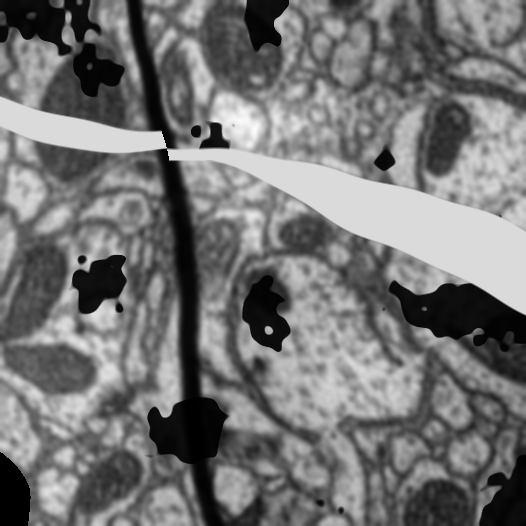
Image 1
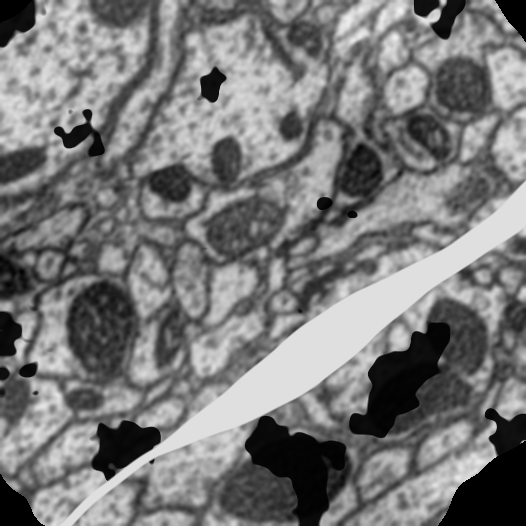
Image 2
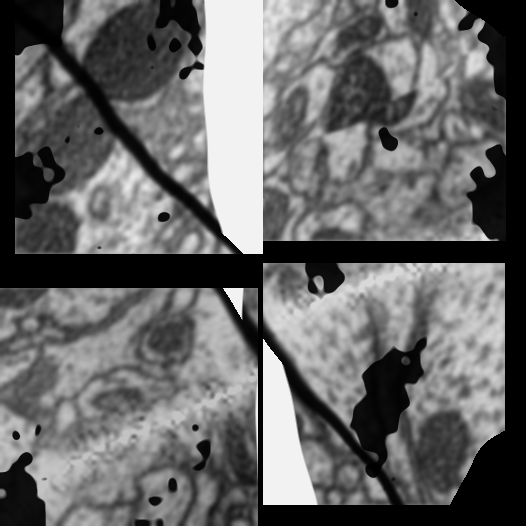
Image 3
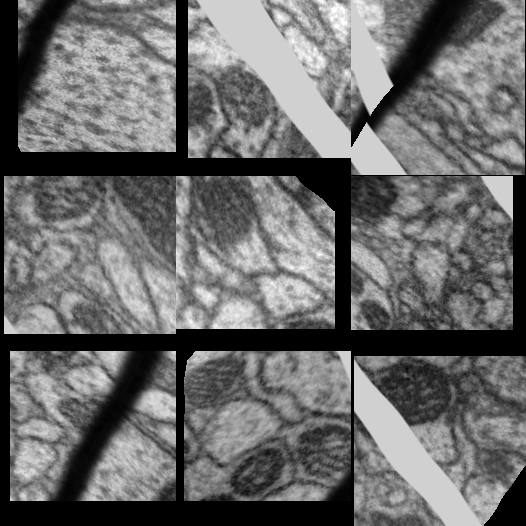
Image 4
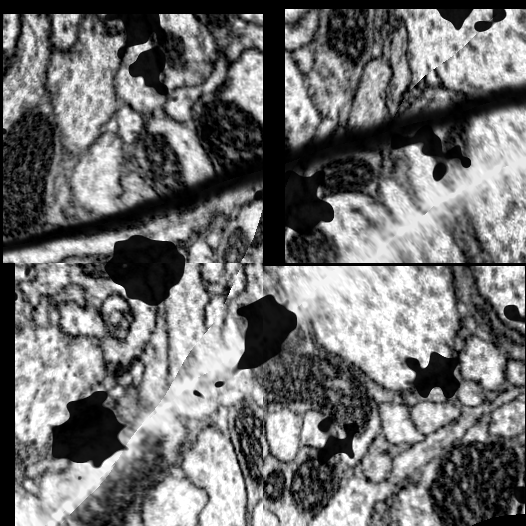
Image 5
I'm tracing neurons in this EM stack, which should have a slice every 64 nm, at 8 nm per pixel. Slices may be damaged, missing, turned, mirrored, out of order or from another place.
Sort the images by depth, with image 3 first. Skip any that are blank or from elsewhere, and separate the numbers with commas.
3, 2, 1, 4, 5

